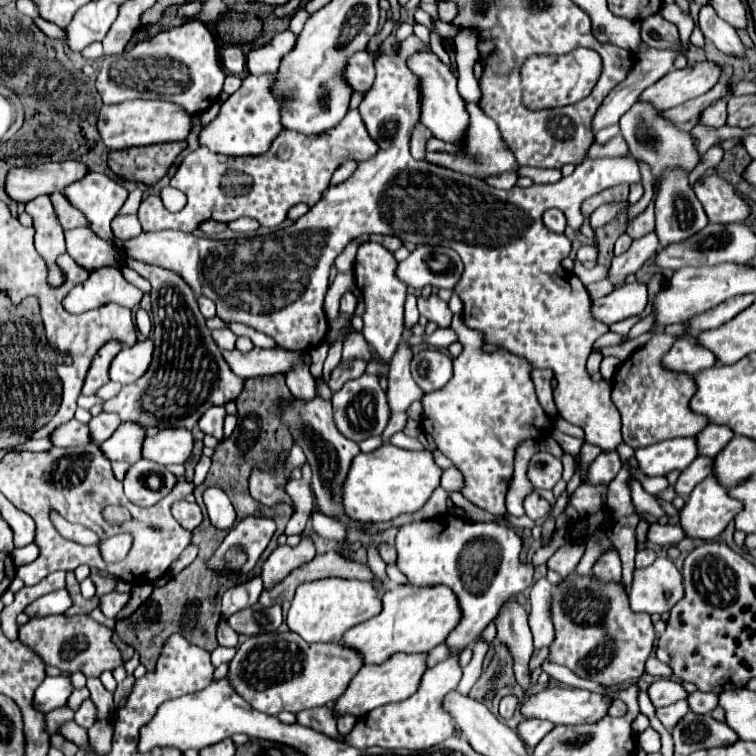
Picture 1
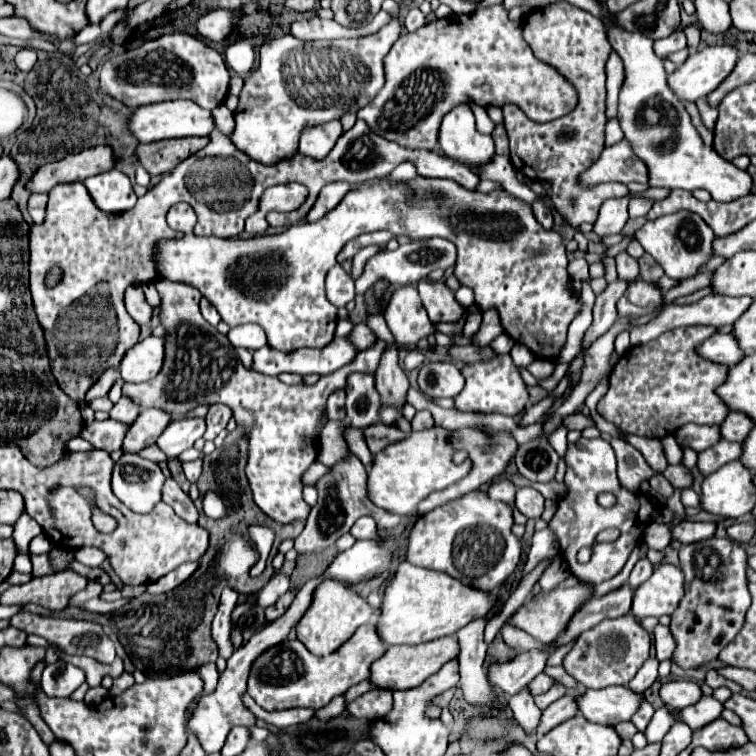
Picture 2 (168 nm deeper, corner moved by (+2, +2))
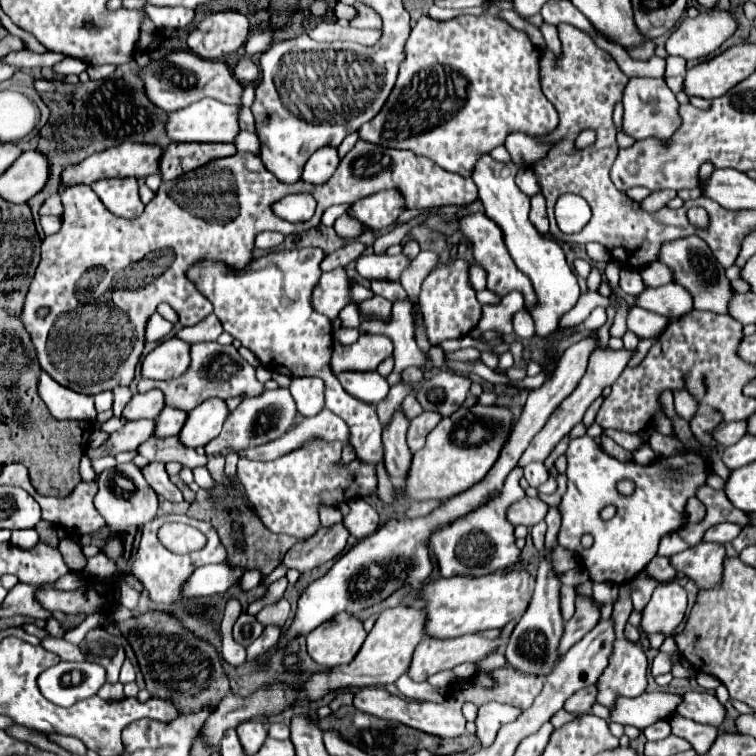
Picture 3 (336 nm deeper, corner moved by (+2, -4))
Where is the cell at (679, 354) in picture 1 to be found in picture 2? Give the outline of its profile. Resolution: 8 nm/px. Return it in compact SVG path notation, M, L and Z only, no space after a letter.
M714 334L698 346L698 356L716 364L734 366L744 356L744 352L738 348L732 334Z

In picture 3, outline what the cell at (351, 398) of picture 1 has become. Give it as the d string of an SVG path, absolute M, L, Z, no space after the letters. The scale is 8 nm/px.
M346 370L338 374L338 380L348 394L352 394L358 400L370 402L370 404L378 404L390 390L386 378L382 378L376 370L372 372Z

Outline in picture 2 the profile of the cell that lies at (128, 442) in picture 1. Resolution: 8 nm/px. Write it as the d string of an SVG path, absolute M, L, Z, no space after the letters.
M146 408L138 414L138 420L128 428L124 440L122 440L122 452L138 454L144 448L152 446L158 438L158 434L168 426L172 420L170 414L158 410L158 408Z

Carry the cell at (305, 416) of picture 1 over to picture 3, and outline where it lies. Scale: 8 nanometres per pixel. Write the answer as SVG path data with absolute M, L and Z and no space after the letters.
M340 524L332 526L332 528L318 528L318 532L300 544L294 544L282 564L288 570L298 570L298 572L308 572L328 560L332 560L334 556L338 556L348 540L348 530Z

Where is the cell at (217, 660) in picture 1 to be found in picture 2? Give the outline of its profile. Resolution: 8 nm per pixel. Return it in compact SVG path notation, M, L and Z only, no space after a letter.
M216 662L204 664L204 666L200 668L200 676L202 676L202 680L204 680L204 692L202 692L202 694L212 692L212 690L216 688L216 682L218 682L218 666L216 666Z

